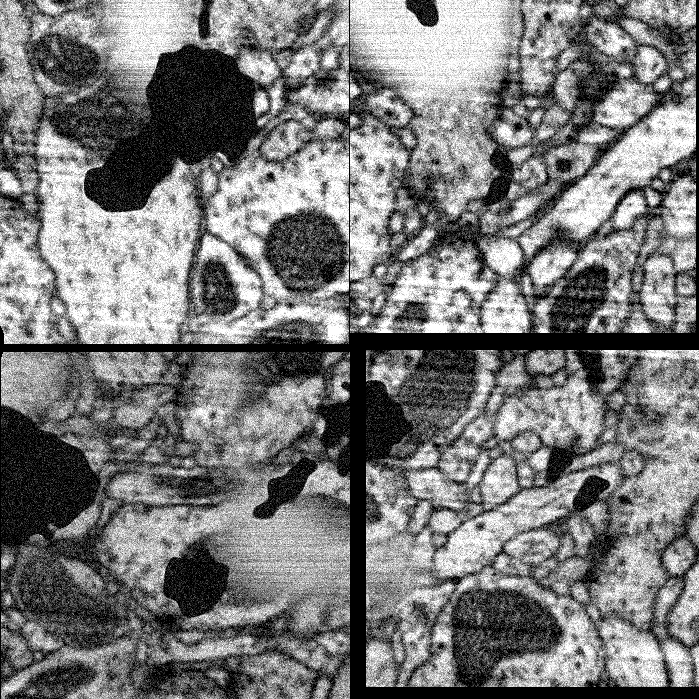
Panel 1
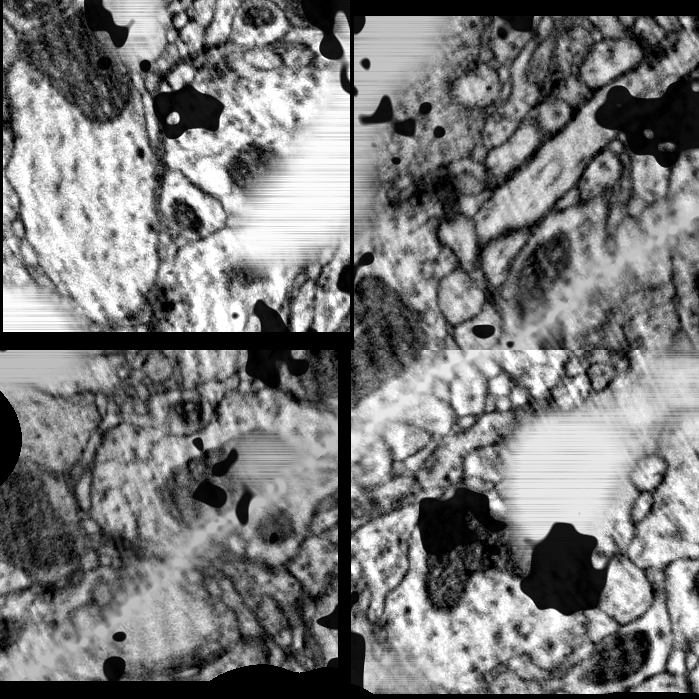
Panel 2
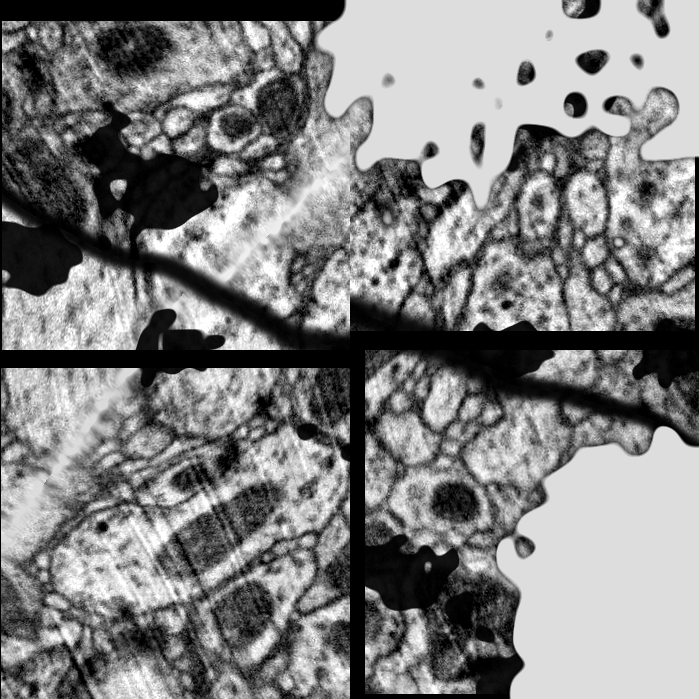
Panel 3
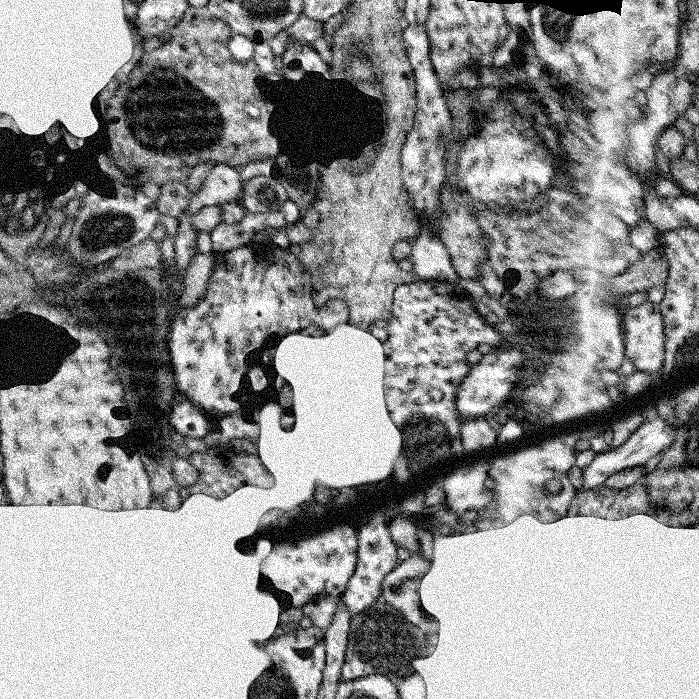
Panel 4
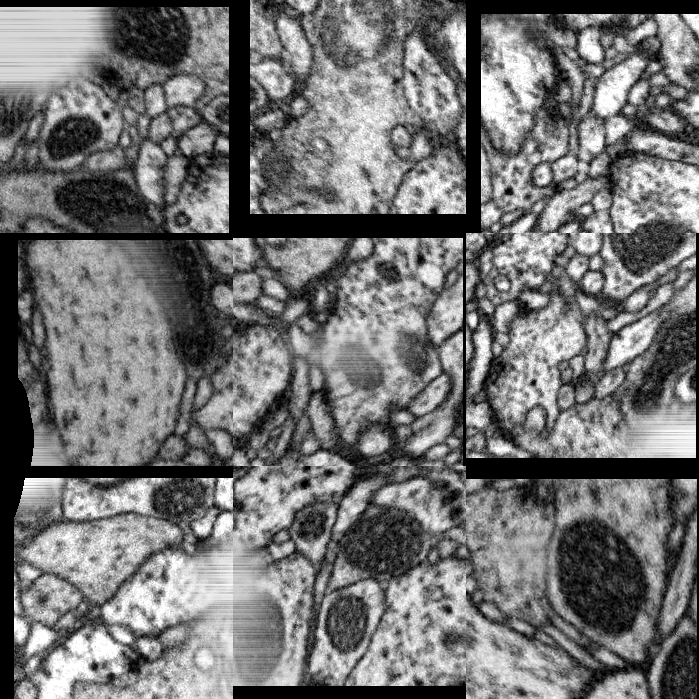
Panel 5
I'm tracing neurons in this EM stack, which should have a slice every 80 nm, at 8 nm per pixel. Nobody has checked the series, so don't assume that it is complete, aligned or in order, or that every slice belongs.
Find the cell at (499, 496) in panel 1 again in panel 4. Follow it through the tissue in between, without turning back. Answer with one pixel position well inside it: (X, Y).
(464, 483)

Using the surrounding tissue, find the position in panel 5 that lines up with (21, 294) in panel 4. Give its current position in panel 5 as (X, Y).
(11, 195)

